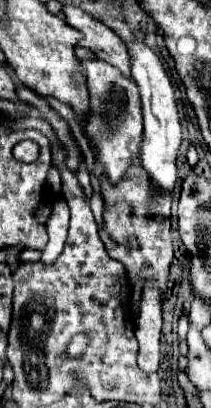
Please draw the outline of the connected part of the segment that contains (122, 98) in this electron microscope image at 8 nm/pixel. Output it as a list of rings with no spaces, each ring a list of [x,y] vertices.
[[[86,60],[82,62],[88,74],[88,90],[90,90],[90,112],[86,130],[96,146],[96,162],[94,174],[108,182],[118,182],[124,170],[130,166],[132,158],[138,154],[138,144],[142,140],[142,106],[138,86],[132,78],[124,78],[120,70],[106,64],[104,60]]]

